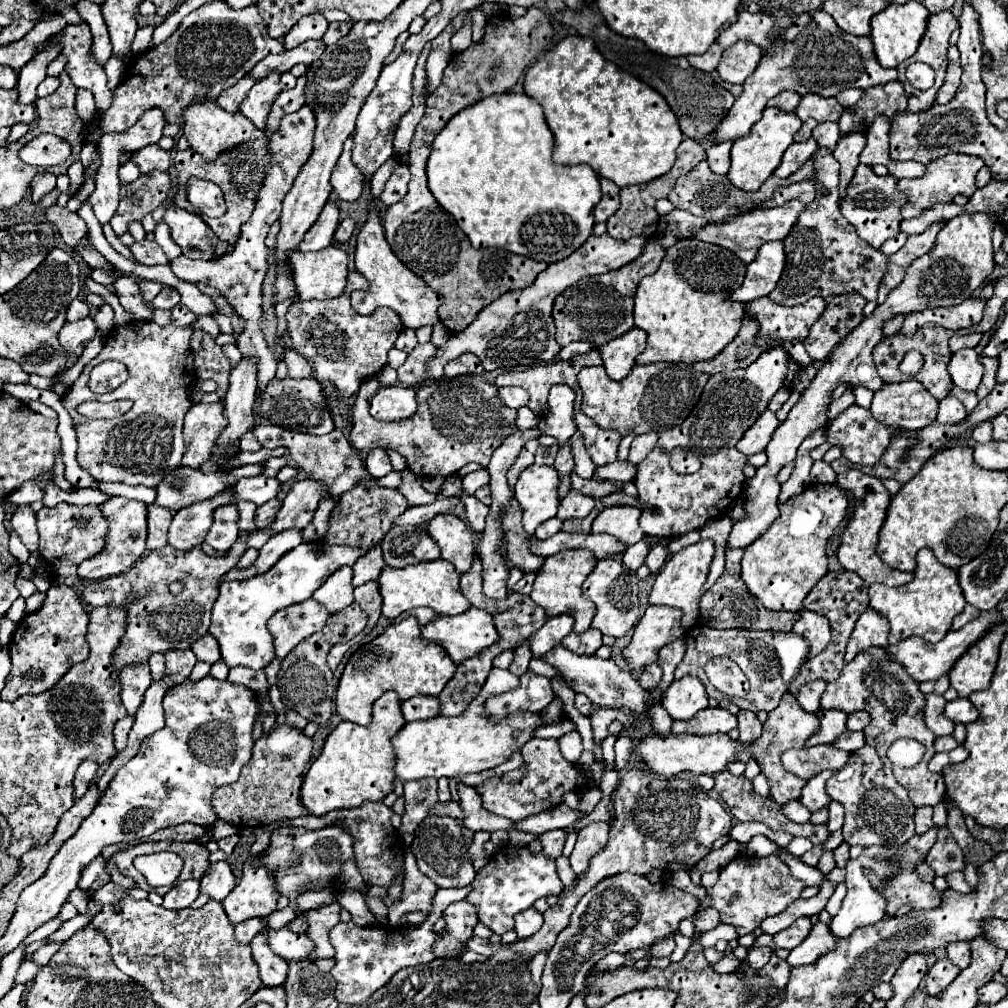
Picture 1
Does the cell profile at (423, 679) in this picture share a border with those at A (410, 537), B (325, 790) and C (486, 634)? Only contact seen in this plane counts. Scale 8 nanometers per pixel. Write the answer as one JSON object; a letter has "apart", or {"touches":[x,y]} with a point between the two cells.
{"A":"apart","B":{"touches":[371,708]},"C":{"touches":[438,644]}}

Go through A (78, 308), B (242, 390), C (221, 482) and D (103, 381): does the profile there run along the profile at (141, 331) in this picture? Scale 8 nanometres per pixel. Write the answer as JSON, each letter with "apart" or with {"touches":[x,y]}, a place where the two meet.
{"A":"apart","B":"apart","C":{"touches":[167,472]},"D":{"touches":[117,386]}}

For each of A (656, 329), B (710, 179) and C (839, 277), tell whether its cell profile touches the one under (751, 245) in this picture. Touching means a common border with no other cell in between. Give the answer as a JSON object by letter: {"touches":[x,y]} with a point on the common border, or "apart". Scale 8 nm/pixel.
{"A":{"touches":[721,246]},"B":{"touches":[733,216]},"C":{"touches":[794,223]}}

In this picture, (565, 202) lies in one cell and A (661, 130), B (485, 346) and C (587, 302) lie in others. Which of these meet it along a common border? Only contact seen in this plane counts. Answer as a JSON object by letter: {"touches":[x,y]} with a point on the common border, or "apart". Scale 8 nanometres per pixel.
{"A":{"touches":[553,139]},"B":{"touches":[572,251]},"C":"apart"}

